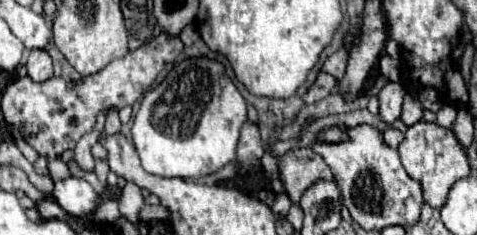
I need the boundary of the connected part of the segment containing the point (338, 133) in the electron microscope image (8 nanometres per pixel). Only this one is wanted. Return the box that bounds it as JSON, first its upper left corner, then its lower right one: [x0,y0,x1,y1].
[318,128,346,142]

